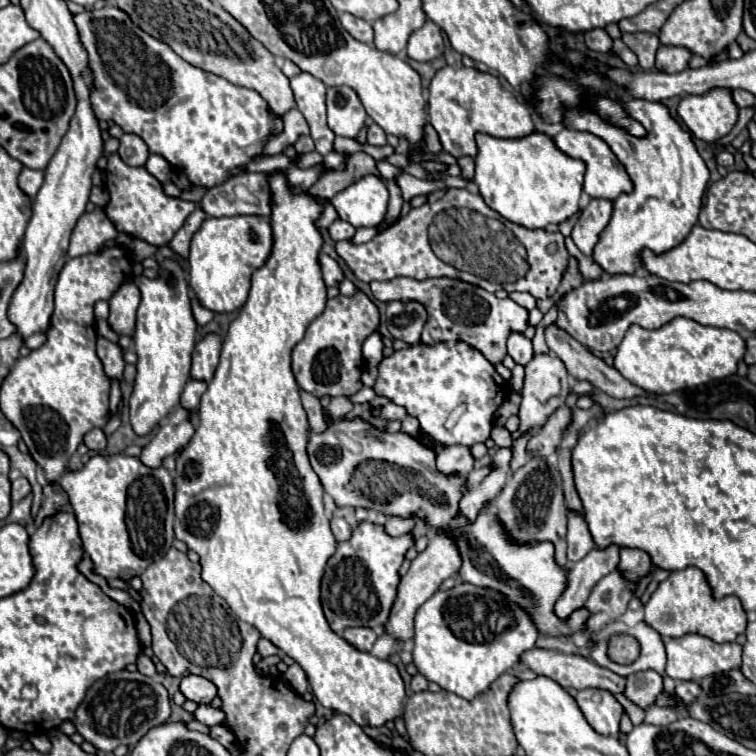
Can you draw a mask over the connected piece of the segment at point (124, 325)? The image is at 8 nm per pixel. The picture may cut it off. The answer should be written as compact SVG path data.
M125 281L119 291L109 299L109 327L117 335L133 335L135 333L135 311L139 307L139 289L133 281Z

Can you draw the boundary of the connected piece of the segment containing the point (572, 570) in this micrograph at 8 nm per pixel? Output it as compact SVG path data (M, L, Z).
M611 545L605 549L593 547L581 561L569 563L569 581L567 589L561 595L561 599L555 605L555 613L565 619L575 609L583 607L589 593L593 591L595 583L599 583L601 577L611 573L619 565L619 547Z

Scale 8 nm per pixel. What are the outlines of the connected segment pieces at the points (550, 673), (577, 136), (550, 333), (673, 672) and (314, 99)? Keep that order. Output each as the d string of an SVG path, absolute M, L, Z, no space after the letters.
M535 647L531 651L525 651L519 657L519 663L529 667L531 671L535 671L537 675L551 677L553 681L557 681L565 689L569 689L569 687L575 687L575 689L595 687L595 689L607 689L611 693L623 693L623 687L625 687L623 677L615 675L613 671L607 671L605 667L599 667L593 659L587 659L583 655L575 655L575 653L559 653L559 651L549 651L549 649L537 649Z
M563 127L561 133L553 139L555 145L567 153L569 157L577 157L581 161L585 161L587 165L587 173L585 173L585 181L583 181L583 191L589 193L595 199L617 199L621 193L629 193L633 189L633 183L625 171L625 167L619 163L619 159L615 159L613 151L609 149L609 145L599 139L597 135L589 133L589 131L575 131L569 127Z
M555 323L545 327L545 341L547 341L547 347L565 363L569 375L573 375L575 379L589 381L595 389L599 389L611 397L617 397L617 399L633 399L633 397L645 397L647 395L641 387L629 383L617 369L605 365L599 357L591 355L587 351L587 347L583 347L577 339L571 339L571 335L567 335L567 331L559 331L559 327L555 327Z
M683 635L677 639L669 639L665 643L667 649L667 675L675 681L699 681L713 673L725 673L741 667L743 647L739 643L715 643L703 635Z
M299 73L291 77L291 91L295 101L299 103L299 111L307 119L311 127L311 137L321 155L333 151L335 133L327 127L325 117L325 85L309 73Z

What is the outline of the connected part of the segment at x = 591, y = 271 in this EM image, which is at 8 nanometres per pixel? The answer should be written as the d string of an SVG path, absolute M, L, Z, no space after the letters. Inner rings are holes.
M565 237L565 247L569 251L571 257L577 259L579 263L579 273L585 277L585 279L603 279L607 277L607 271L603 271L603 267L599 267L599 263L595 263L591 257L585 257L573 243L571 237Z

